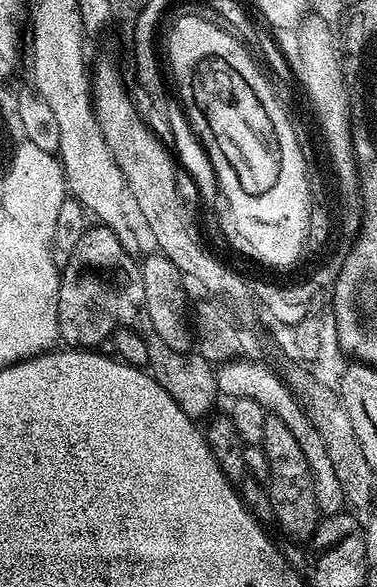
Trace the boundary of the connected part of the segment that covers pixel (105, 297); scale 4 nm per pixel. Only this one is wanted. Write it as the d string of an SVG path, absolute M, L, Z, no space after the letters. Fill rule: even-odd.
M89 226L68 254L68 262L60 272L58 325L61 340L72 349L96 349L117 327L134 329L134 333L146 341L146 349L150 349L151 375L174 401L178 401L178 409L197 421L213 414L212 406L220 395L216 384L217 368L197 353L170 349L166 341L158 337L150 322L150 313L146 313L146 289L142 285L140 263L126 253L110 228Z

